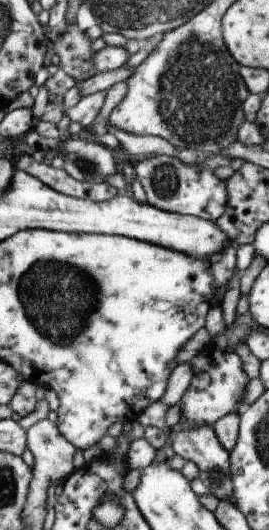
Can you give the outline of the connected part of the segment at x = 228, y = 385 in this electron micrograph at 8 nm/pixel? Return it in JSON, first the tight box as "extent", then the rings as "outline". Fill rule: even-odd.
{"extent":[180,343,246,426],"outline":[[[210,343],[206,344],[190,361],[192,380],[180,398],[180,418],[184,426],[211,426],[226,414],[239,412],[240,402],[246,388],[246,376],[242,370],[242,362],[234,352],[222,352]]]}

